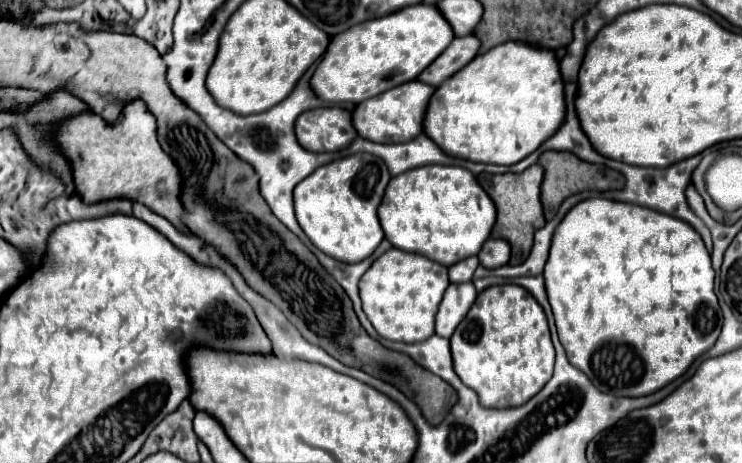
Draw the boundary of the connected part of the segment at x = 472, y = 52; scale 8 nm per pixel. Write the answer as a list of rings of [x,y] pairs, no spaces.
[[[475,35],[467,37],[455,37],[453,43],[419,75],[419,81],[427,85],[441,85],[445,79],[455,75],[455,71],[461,71],[475,55],[479,53],[481,41]]]

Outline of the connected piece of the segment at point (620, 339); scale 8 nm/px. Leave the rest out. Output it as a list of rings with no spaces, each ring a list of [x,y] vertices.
[[[585,199],[585,201],[577,203],[565,215],[561,225],[555,229],[551,253],[549,253],[543,275],[545,275],[549,303],[551,303],[553,315],[555,315],[559,341],[567,351],[569,363],[573,363],[573,367],[581,369],[599,391],[615,395],[615,397],[643,397],[643,395],[651,395],[657,389],[665,387],[667,383],[671,383],[673,379],[683,375],[687,371],[687,367],[699,355],[709,351],[721,333],[721,309],[717,303],[717,295],[713,291],[713,268],[710,253],[707,253],[703,239],[685,221],[679,221],[679,219],[665,215],[665,213],[661,215],[661,213],[647,209],[647,207],[617,203],[617,201],[609,201],[609,199]]]

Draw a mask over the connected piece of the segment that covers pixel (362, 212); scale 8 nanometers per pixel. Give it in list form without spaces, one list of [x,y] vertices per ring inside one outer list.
[[[357,153],[321,165],[293,189],[297,223],[309,241],[329,257],[343,263],[367,259],[383,241],[377,207],[389,179],[387,165],[371,153]]]

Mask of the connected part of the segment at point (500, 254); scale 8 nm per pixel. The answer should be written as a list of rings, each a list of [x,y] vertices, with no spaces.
[[[489,239],[483,245],[483,249],[479,251],[479,261],[487,269],[497,269],[497,267],[507,265],[509,255],[511,255],[511,247],[509,247],[507,241],[503,241],[503,239]]]

